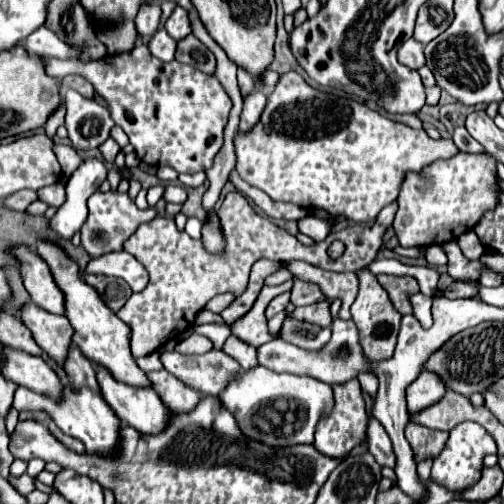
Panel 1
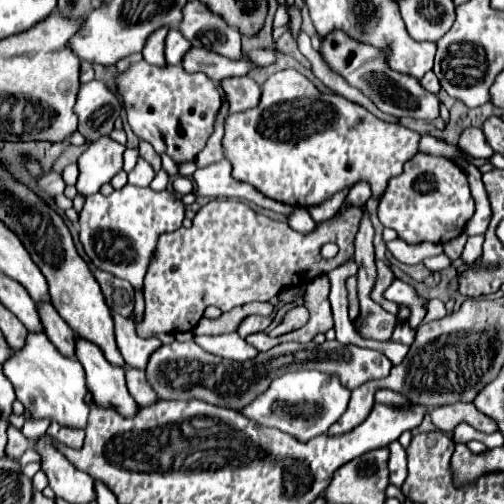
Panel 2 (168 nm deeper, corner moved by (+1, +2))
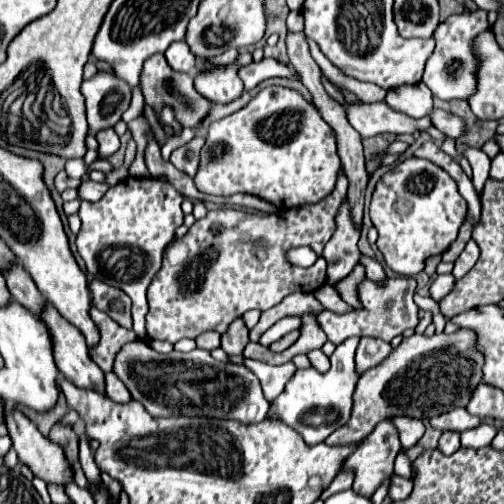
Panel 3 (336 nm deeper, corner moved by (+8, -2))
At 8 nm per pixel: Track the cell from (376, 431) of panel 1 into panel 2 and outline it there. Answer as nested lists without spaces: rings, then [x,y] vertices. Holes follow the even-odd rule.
[[[395,440],[389,446],[389,482],[395,486],[401,486],[407,476],[407,460],[403,446]]]

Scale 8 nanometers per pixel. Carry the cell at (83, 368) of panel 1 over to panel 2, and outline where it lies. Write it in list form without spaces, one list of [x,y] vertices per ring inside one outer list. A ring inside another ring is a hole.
[[[37,304],[41,318],[43,318],[43,326],[45,326],[45,334],[47,338],[53,342],[53,346],[67,358],[75,356],[75,334],[73,330],[63,322],[63,318],[59,318],[57,310],[51,304]]]

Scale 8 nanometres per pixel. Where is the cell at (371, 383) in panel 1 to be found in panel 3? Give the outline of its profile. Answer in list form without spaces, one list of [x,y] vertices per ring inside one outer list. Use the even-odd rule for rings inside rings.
[[[398,416],[398,418],[392,418],[392,422],[396,422],[396,428],[400,430],[400,442],[406,450],[412,448],[426,430],[422,420],[418,420],[418,418],[400,418]]]

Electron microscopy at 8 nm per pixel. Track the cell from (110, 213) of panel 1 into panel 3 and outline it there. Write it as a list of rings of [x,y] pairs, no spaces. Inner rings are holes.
[[[130,176],[110,188],[100,202],[82,202],[78,212],[82,220],[82,228],[76,240],[78,254],[94,278],[100,278],[106,284],[124,290],[132,298],[134,334],[140,340],[148,338],[144,326],[144,316],[148,312],[146,290],[162,268],[164,250],[176,238],[176,228],[184,222],[180,208],[182,200],[184,196],[176,192],[170,182],[164,182],[160,178]]]

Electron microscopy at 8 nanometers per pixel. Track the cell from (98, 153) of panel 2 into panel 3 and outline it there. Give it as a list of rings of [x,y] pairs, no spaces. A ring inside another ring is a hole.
[[[114,128],[100,130],[100,132],[96,134],[96,138],[98,138],[98,142],[100,142],[98,152],[100,152],[102,158],[108,158],[110,154],[114,154],[114,152],[120,148],[120,140],[118,140],[118,134],[114,132]]]

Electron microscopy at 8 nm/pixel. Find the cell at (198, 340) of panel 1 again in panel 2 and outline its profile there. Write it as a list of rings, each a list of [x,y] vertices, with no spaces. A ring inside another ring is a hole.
[[[237,332],[231,334],[219,334],[219,336],[195,336],[195,342],[199,342],[199,346],[215,356],[227,358],[227,360],[249,360],[255,358],[259,352],[255,350],[255,346],[247,344]]]

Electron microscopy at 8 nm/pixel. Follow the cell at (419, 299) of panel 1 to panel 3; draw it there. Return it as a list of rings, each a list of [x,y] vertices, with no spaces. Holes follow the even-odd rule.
[[[360,256],[360,264],[364,266],[364,270],[366,270],[366,276],[368,278],[376,278],[376,280],[380,280],[380,278],[386,278],[386,274],[384,274],[384,270],[382,270],[382,266],[374,260],[374,258],[370,258],[370,256]]]

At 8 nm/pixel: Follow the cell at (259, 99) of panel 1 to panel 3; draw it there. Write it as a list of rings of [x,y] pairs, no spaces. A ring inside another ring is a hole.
[[[240,52],[238,58],[224,66],[212,66],[208,70],[194,70],[194,86],[204,98],[214,104],[228,104],[242,96],[244,86],[238,76],[238,70],[252,62],[250,52]]]

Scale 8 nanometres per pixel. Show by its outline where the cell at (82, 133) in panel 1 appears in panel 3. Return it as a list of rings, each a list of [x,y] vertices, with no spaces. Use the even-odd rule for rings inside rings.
[[[96,72],[90,80],[82,82],[82,94],[86,98],[90,132],[96,134],[98,130],[114,126],[122,118],[124,110],[130,106],[130,100],[132,100],[132,86],[122,78],[118,78],[114,72]]]

